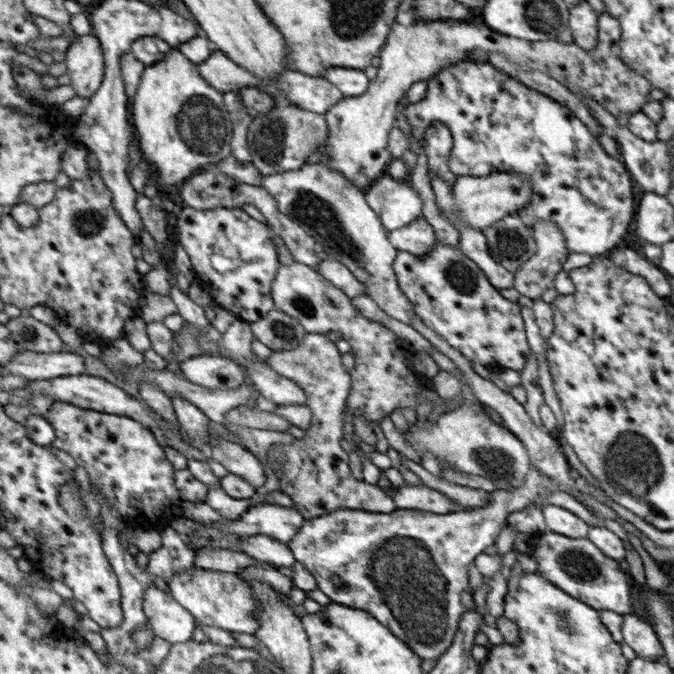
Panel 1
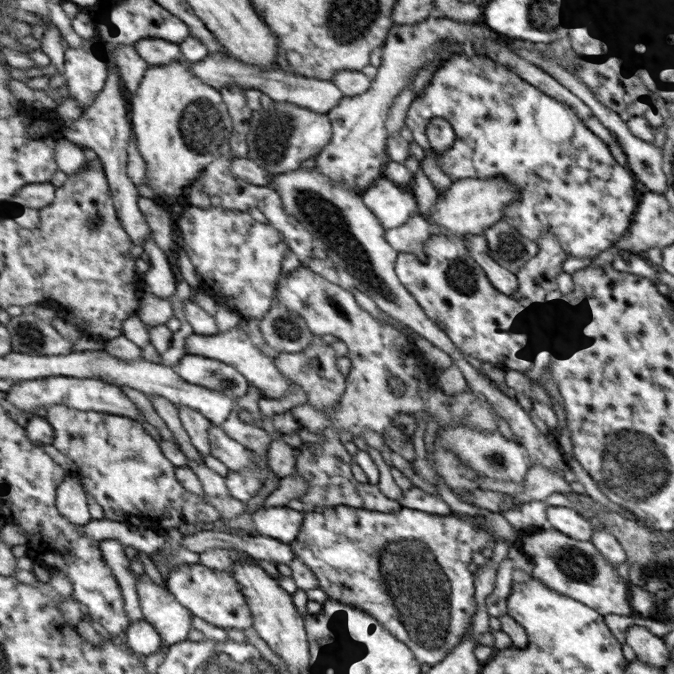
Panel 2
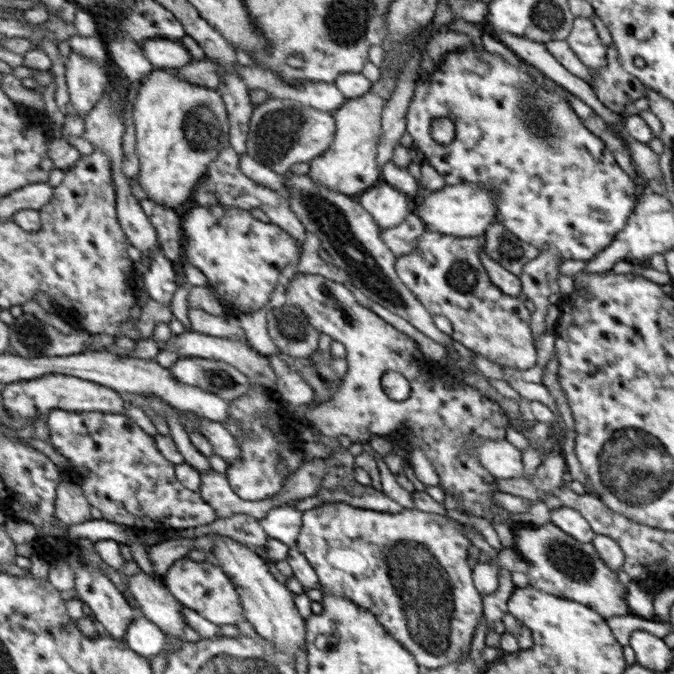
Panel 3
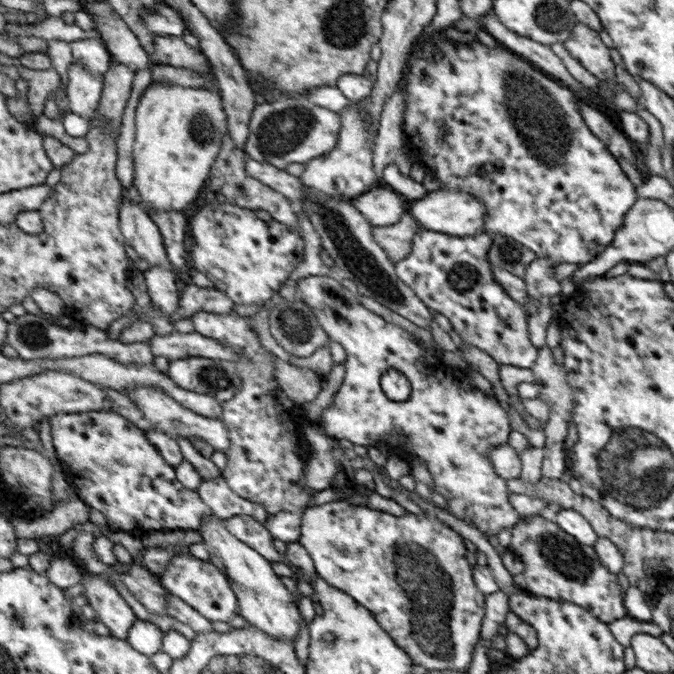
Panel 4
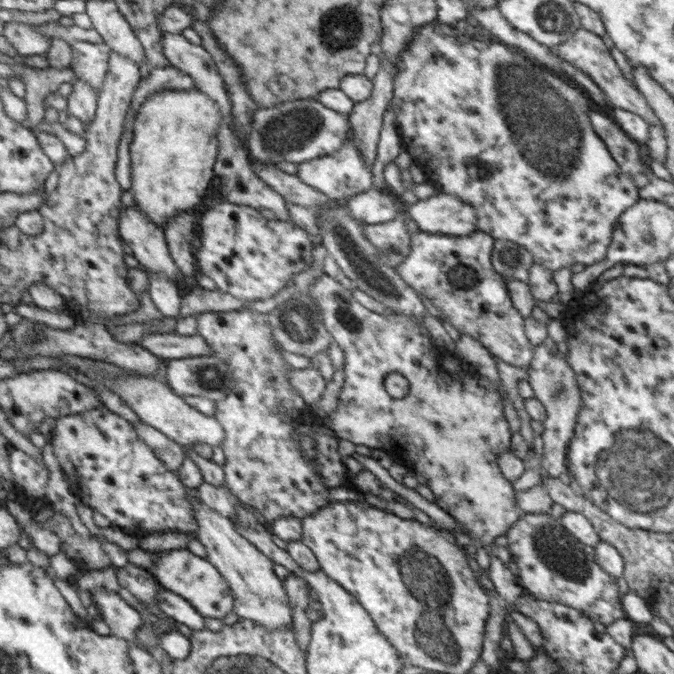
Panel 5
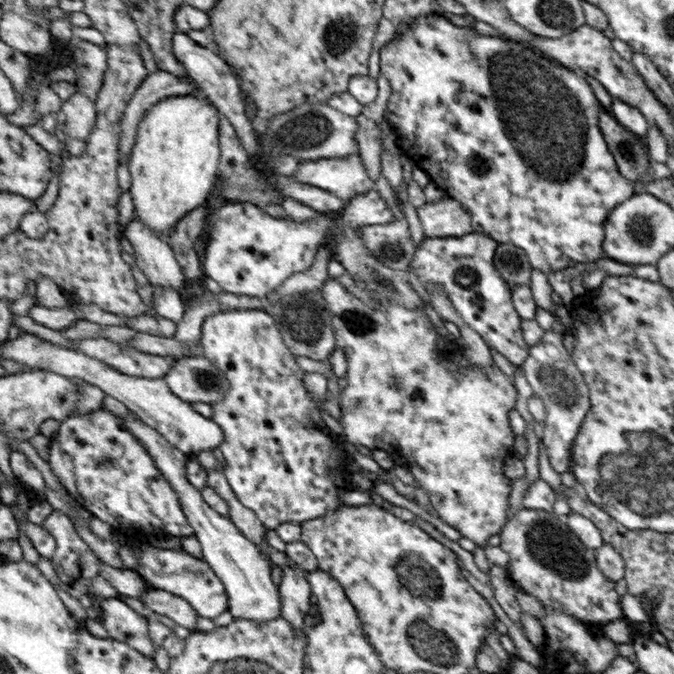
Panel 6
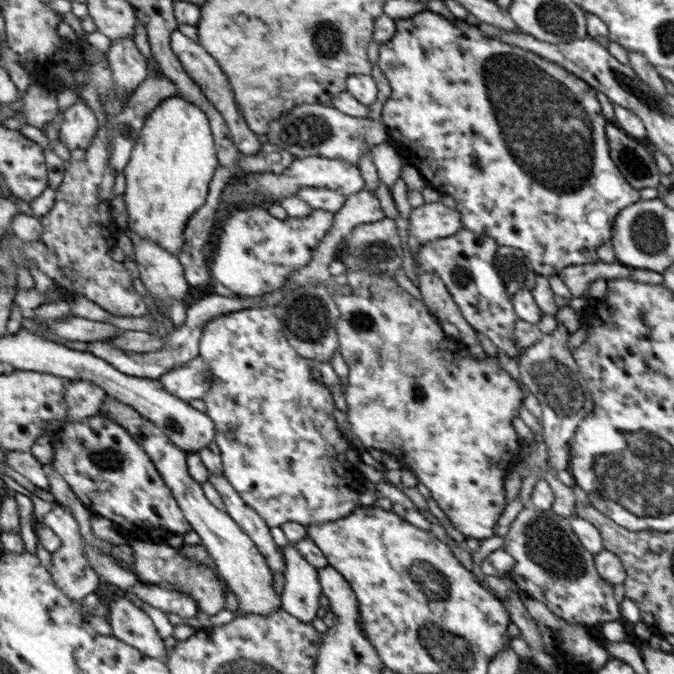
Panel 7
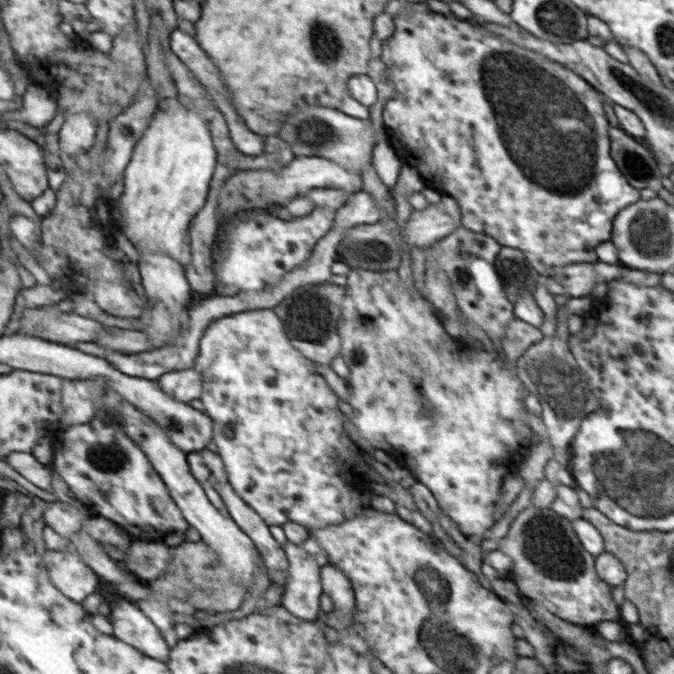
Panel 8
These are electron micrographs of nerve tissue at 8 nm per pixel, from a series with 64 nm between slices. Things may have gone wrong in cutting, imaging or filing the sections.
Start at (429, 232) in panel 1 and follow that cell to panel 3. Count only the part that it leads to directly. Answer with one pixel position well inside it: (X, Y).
(402, 240)

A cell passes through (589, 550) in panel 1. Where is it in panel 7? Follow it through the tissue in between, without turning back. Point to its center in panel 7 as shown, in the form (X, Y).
(552, 565)

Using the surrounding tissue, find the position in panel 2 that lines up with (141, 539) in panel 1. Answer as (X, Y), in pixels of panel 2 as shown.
(141, 539)

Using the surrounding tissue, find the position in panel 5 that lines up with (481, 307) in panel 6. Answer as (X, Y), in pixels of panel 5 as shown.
(478, 307)

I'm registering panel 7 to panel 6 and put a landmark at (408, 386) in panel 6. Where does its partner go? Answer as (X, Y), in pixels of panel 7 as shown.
(408, 387)

